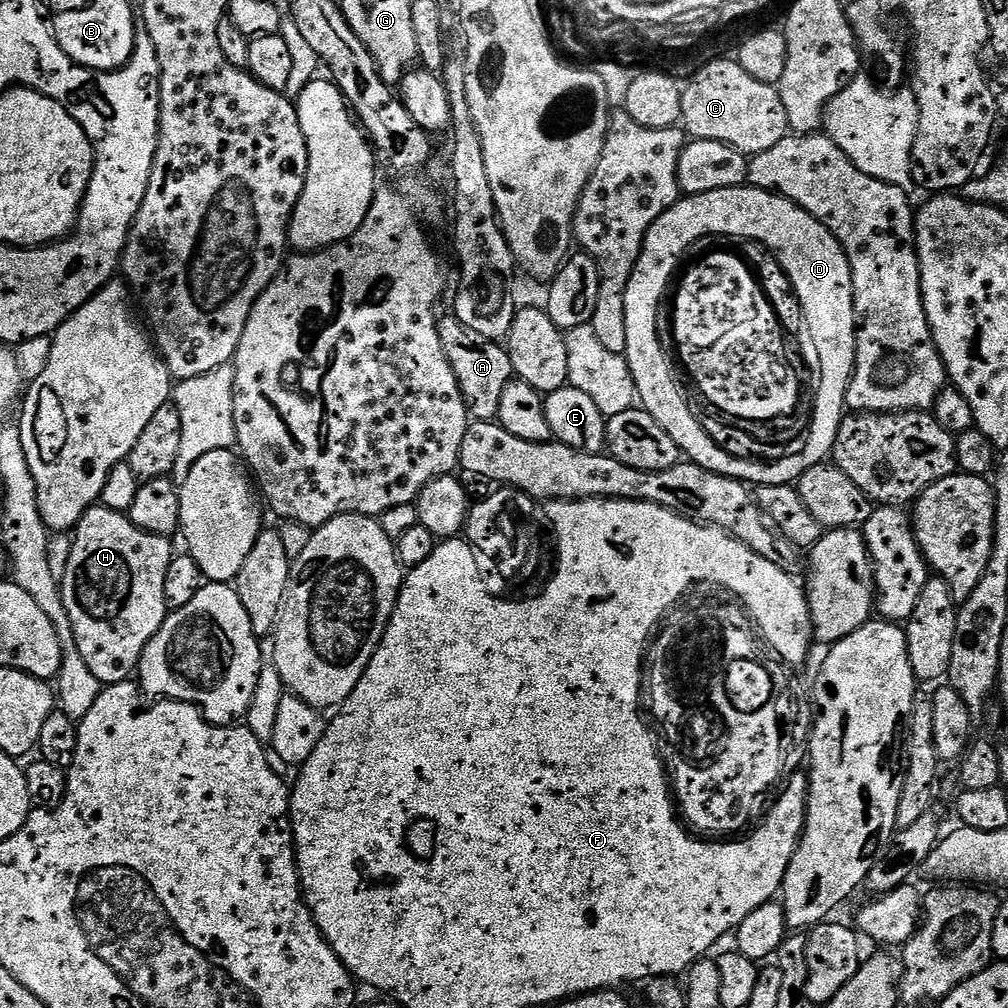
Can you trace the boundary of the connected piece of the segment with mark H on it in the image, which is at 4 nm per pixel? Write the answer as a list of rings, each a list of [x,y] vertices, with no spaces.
[[[103,506],[89,508],[87,514],[76,525],[74,535],[76,535],[76,541],[73,542],[72,553],[68,556],[68,569],[62,572],[62,591],[64,593],[64,605],[72,623],[72,633],[76,639],[76,649],[82,654],[86,666],[90,666],[90,672],[94,674],[94,678],[100,680],[101,685],[107,686],[131,681],[134,673],[140,667],[140,659],[146,650],[146,646],[154,638],[154,634],[158,634],[158,630],[163,626],[164,619],[170,611],[164,591],[166,590],[166,570],[170,570],[170,562],[174,555],[173,541],[167,536],[159,536],[153,532],[142,530],[138,526],[134,526],[134,522],[127,514],[115,512]]]

